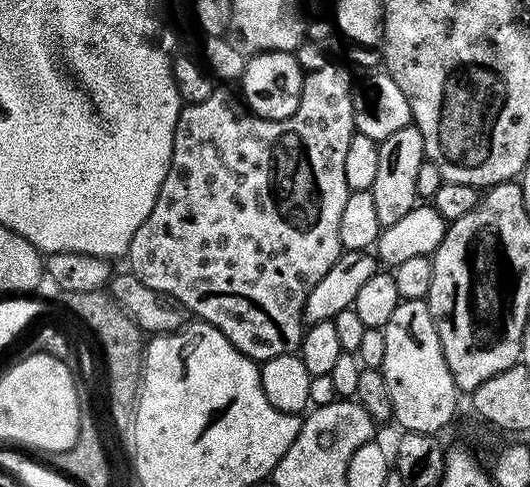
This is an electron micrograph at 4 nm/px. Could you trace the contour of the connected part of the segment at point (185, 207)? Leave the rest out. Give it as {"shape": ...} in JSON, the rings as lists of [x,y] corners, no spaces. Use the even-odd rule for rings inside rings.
{"shape":[[[330,60],[323,68],[306,74],[303,92],[299,100],[299,108],[291,116],[283,120],[267,120],[258,118],[248,109],[239,107],[233,103],[229,94],[215,92],[202,103],[182,105],[181,115],[175,124],[175,136],[173,137],[173,151],[171,152],[171,164],[167,176],[163,180],[163,188],[159,188],[159,196],[155,208],[151,208],[151,216],[139,224],[139,232],[129,245],[127,255],[128,269],[147,288],[155,288],[155,292],[165,294],[173,299],[178,307],[187,309],[193,313],[194,319],[211,324],[235,344],[239,352],[243,352],[248,358],[260,364],[271,360],[275,356],[295,354],[301,349],[301,335],[303,323],[301,313],[305,307],[307,296],[323,276],[335,264],[335,260],[341,257],[343,247],[339,236],[339,220],[343,212],[343,204],[347,204],[350,196],[347,176],[343,176],[343,156],[347,156],[347,148],[351,145],[351,136],[355,132],[353,124],[353,74],[345,66],[340,66],[337,60]]]}

